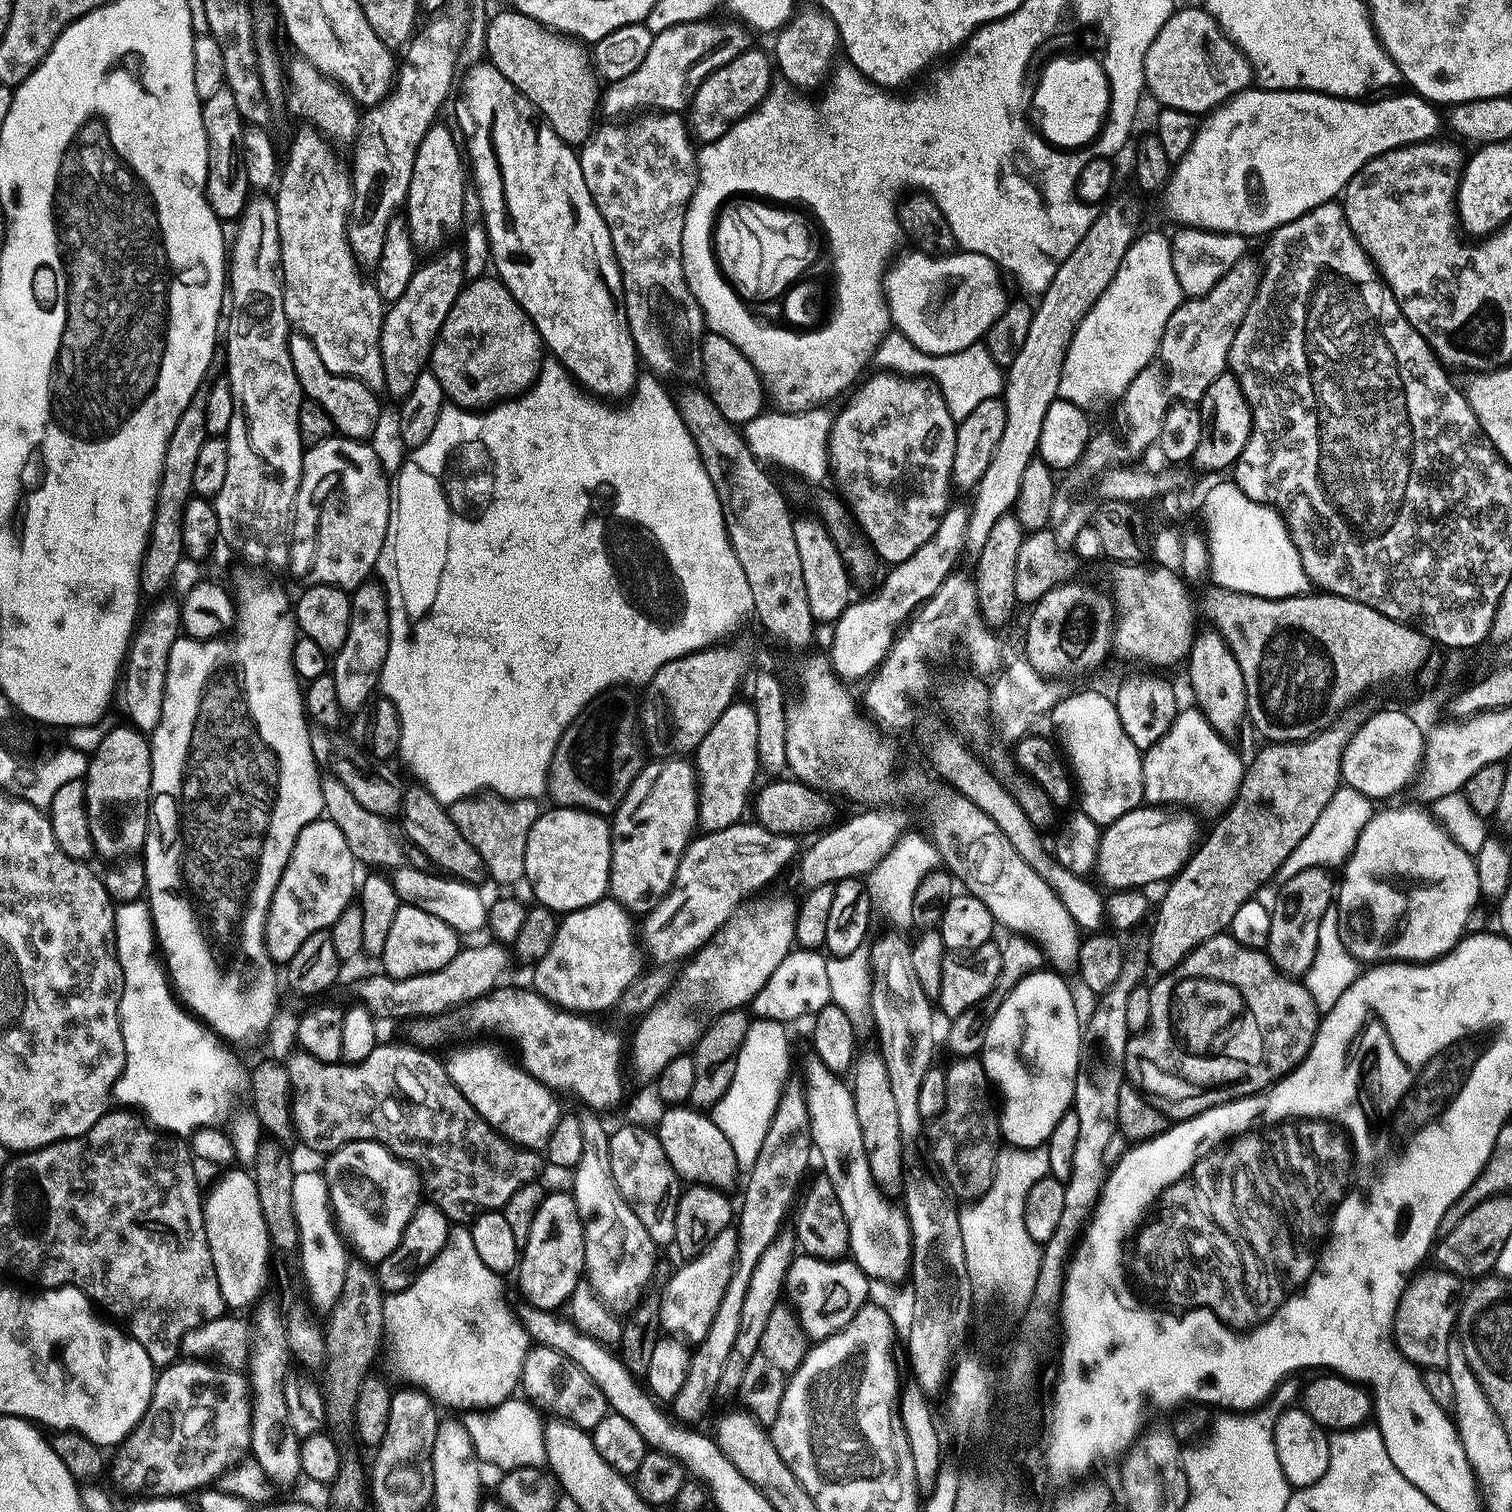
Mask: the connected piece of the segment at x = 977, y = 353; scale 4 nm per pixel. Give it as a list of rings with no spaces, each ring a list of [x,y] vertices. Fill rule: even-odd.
[[[892,330],[876,349],[874,362],[881,369],[897,371],[901,375],[932,377],[940,387],[951,416],[958,422],[964,420],[980,402],[999,397],[1006,384],[1001,365],[982,342],[971,344],[966,350],[956,351],[954,354],[934,356],[924,353],[900,331]]]

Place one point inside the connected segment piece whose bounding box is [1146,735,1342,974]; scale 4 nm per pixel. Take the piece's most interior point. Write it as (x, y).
(1288, 784)

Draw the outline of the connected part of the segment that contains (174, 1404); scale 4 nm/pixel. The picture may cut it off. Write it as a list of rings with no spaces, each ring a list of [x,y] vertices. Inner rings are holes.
[[[173,1362],[163,1369],[155,1377],[152,1386],[152,1397],[148,1403],[146,1414],[136,1423],[136,1428],[127,1436],[124,1441],[115,1449],[116,1452],[110,1456],[110,1476],[112,1472],[112,1480],[124,1492],[133,1492],[136,1498],[144,1497],[183,1497],[186,1493],[195,1493],[197,1490],[204,1490],[213,1482],[219,1481],[221,1473],[230,1465],[241,1459],[244,1453],[249,1451],[252,1443],[252,1402],[250,1399],[250,1385],[239,1371],[229,1370],[217,1366],[212,1362],[184,1362],[188,1364],[180,1364],[181,1362]]]

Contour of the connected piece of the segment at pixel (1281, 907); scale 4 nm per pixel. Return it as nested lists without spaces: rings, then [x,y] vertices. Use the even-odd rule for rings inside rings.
[[[1327,867],[1307,868],[1290,878],[1279,889],[1280,897],[1271,909],[1272,921],[1266,951],[1279,972],[1293,978],[1303,977],[1314,962],[1318,946],[1318,926],[1334,904],[1338,884]]]

